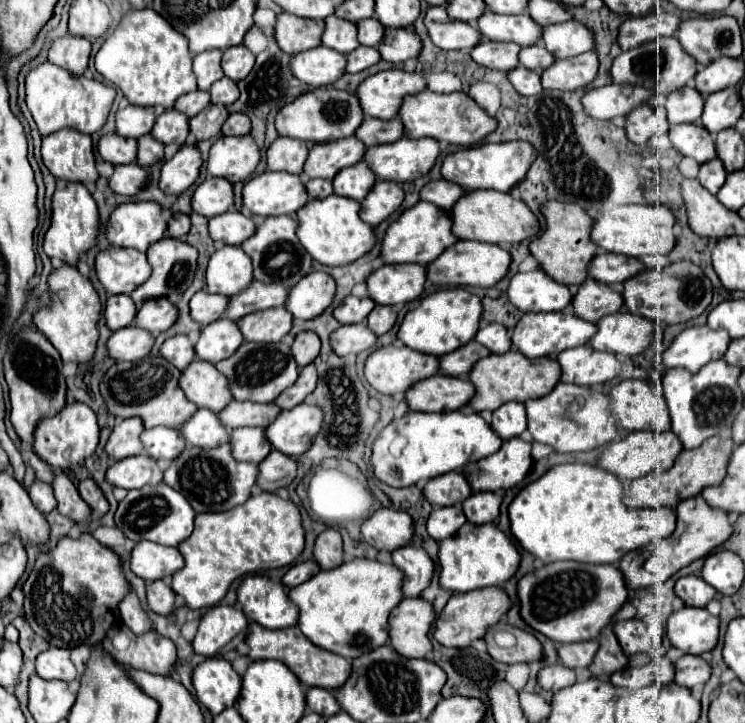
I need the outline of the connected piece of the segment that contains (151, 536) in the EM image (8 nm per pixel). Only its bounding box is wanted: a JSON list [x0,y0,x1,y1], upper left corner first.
[114,483,194,547]

